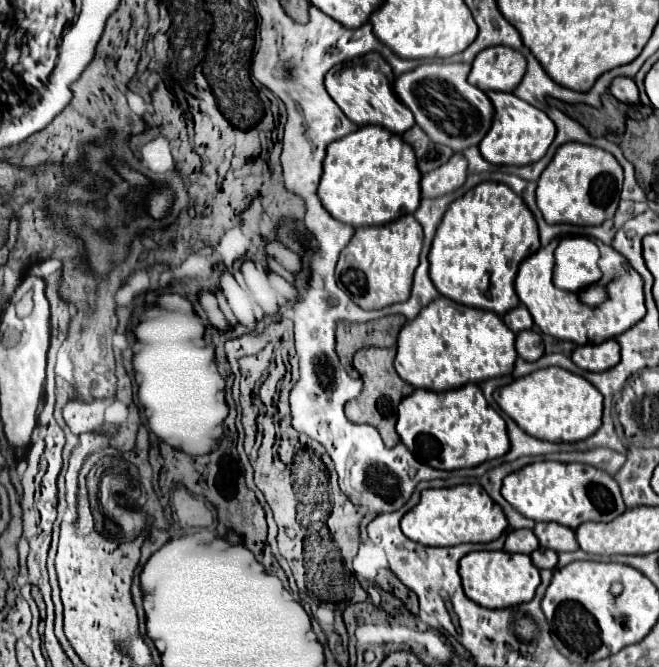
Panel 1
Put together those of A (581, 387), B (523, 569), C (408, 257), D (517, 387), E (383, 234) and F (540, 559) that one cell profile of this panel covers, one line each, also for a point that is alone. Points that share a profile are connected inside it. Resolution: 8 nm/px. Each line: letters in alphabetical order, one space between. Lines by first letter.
A D
B
C E
F

